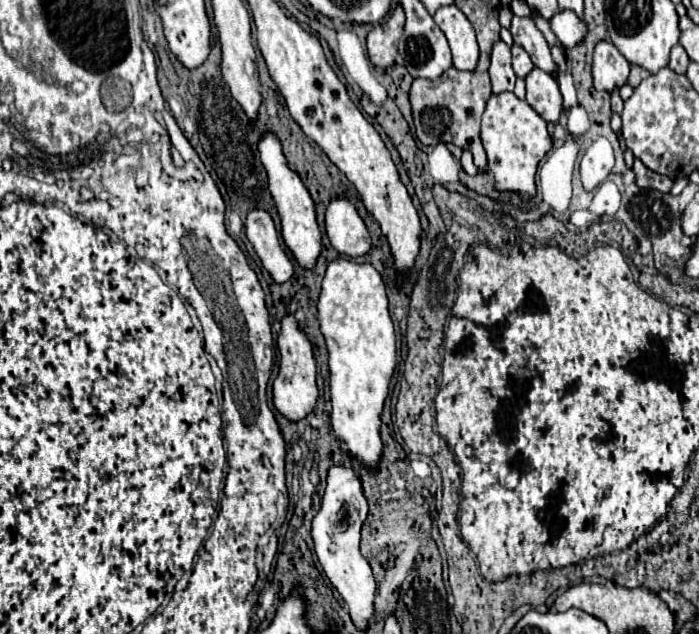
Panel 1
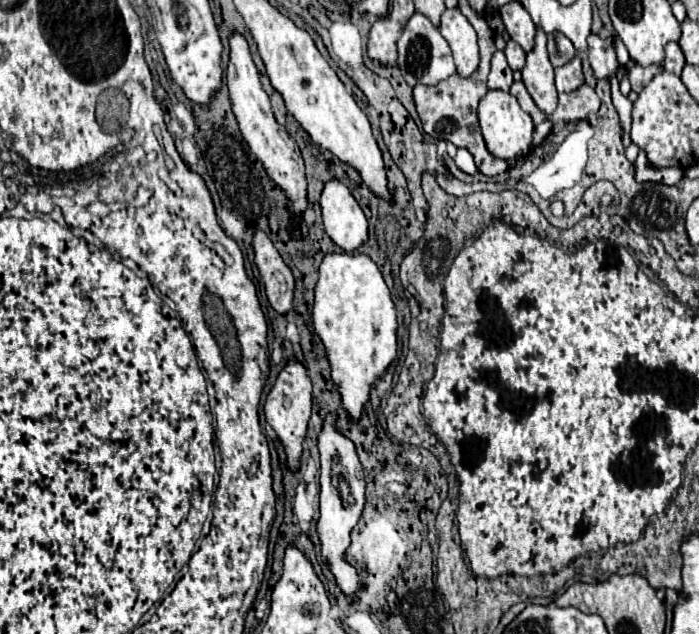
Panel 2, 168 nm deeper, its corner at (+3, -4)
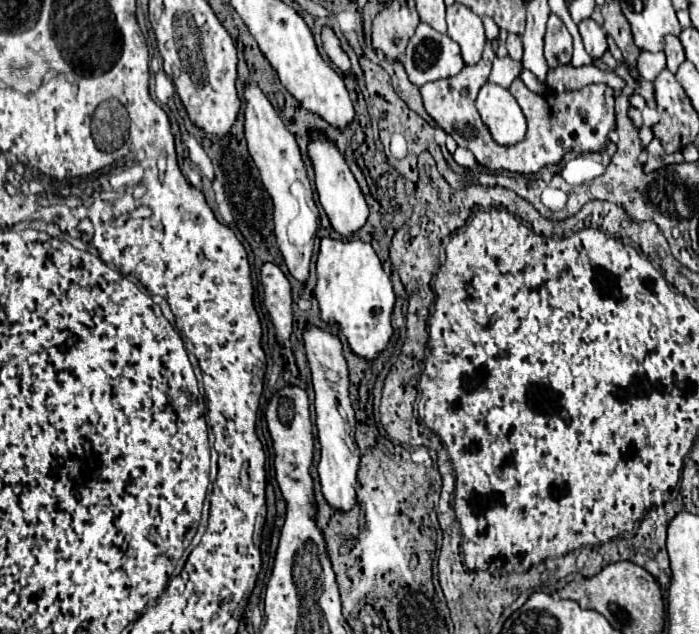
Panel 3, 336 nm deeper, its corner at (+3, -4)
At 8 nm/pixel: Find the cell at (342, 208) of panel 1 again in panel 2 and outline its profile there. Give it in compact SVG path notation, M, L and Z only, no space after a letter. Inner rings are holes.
M326 182L320 206L326 234L344 252L354 252L368 240L366 216L342 182Z

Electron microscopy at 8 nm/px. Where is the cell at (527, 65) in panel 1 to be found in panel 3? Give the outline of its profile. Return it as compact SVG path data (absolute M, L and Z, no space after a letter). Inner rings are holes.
M508 34L506 38L506 48L512 60L522 60L522 40L516 34Z

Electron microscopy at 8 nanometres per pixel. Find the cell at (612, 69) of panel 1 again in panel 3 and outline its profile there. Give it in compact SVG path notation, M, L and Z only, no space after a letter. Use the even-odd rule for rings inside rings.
M592 18L582 20L582 24L578 24L578 30L582 34L586 52L592 58L600 58L606 52L606 48L608 48L608 44L606 44L606 32Z

